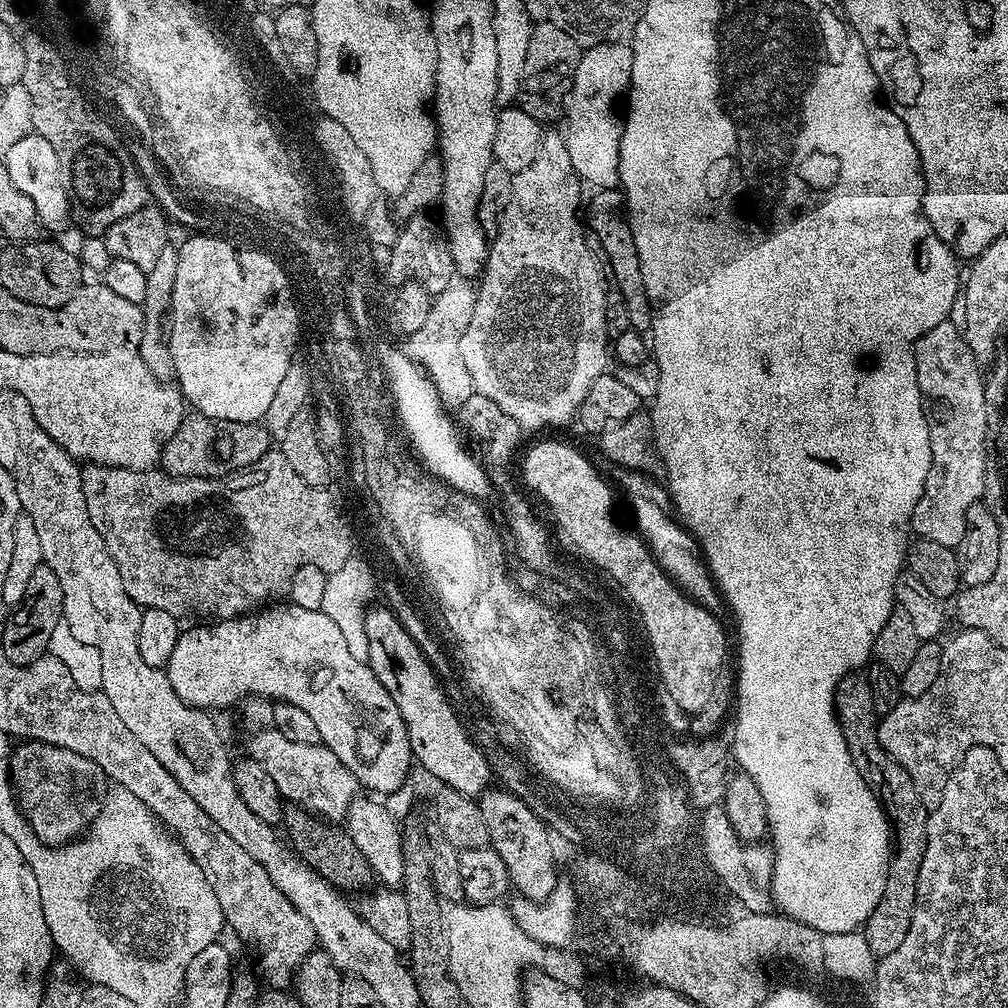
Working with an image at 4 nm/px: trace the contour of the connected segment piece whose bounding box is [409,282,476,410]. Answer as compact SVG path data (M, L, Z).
M453 283L445 292L441 292L431 303L428 323L420 328L412 340L412 354L409 357L432 380L437 388L441 402L448 410L459 410L462 402L474 394L470 370L466 370L466 362L462 358L460 336L464 332L466 322L470 322L470 314L474 314L476 288L471 283Z

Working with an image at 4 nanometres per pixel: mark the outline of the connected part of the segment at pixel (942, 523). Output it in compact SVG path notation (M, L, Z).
M948 319L938 322L934 330L926 330L926 334L922 334L922 338L916 343L916 369L926 426L930 430L932 461L922 498L918 498L918 506L914 506L912 532L919 539L938 542L938 546L955 550L962 542L962 534L966 530L966 510L970 510L970 506L974 506L983 497L984 479L988 476L985 377L982 375L982 366L977 363L970 346L964 340L963 331L955 328Z

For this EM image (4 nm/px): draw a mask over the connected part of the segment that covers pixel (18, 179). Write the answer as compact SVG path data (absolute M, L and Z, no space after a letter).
M33 134L21 138L11 150L6 150L2 161L9 171L10 181L34 202L41 229L45 233L66 231L68 216L70 220L70 192L66 187L66 173L60 166L54 146L50 146L46 138Z

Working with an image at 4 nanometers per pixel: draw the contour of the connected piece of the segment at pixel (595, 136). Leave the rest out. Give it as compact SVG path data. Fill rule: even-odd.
M627 43L599 44L587 49L581 55L573 76L572 88L568 92L566 101L566 119L568 118L568 132L563 133L566 150L570 150L570 162L574 166L577 176L585 185L593 184L593 189L615 188L620 183L620 139L624 133L624 120L621 107L625 99L628 85L632 82L632 67L634 58L631 47Z

